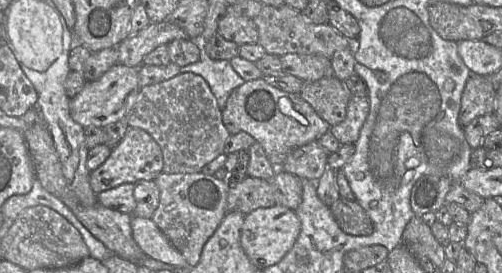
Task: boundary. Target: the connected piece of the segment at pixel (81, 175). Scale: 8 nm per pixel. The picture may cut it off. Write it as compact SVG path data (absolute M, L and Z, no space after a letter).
M62 18L62 52L59 57L51 64L51 66L43 71L38 72L26 67L23 63L19 65L34 86L37 94L37 109L40 113L41 119L47 125L57 151L59 161L62 168L62 173L71 188L75 193L80 203L84 206L91 207L98 203L97 194L91 189L89 183L89 173L87 169L87 154L89 149L86 146L84 136L84 127L75 122L69 110L70 99L65 90L65 80L69 74L69 53L75 43L73 30L70 30Z

